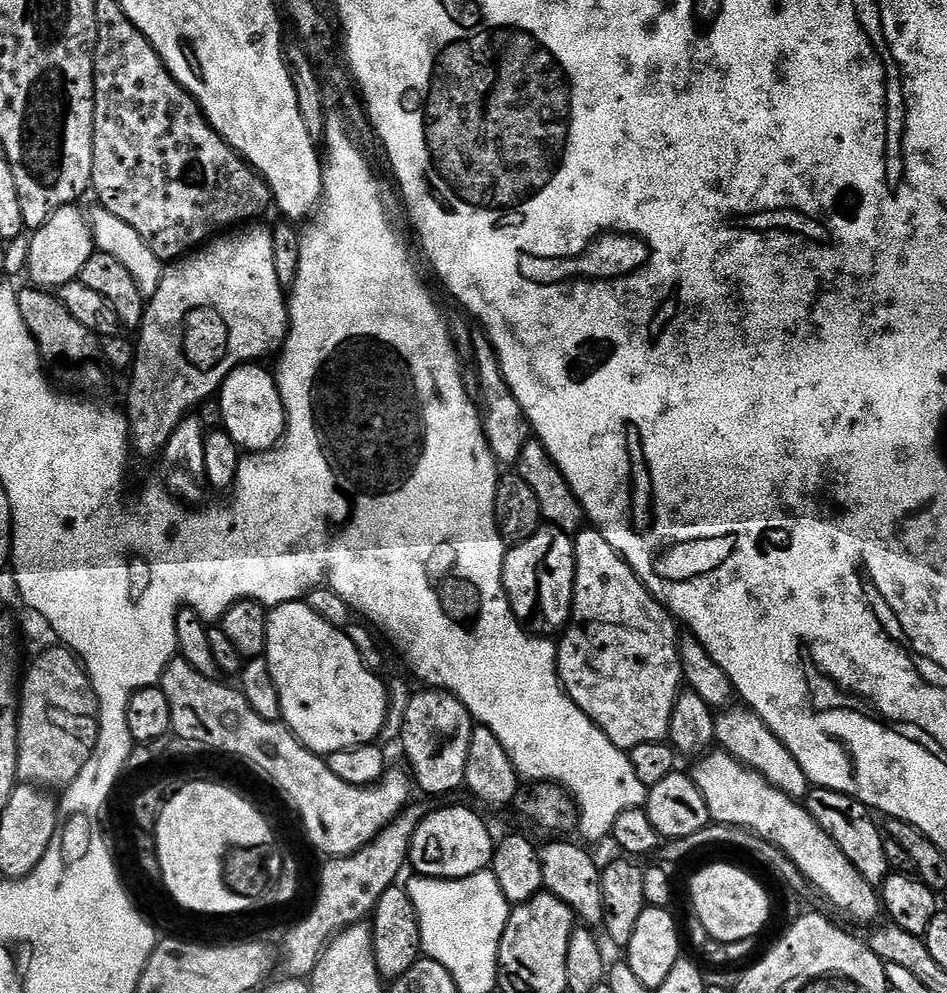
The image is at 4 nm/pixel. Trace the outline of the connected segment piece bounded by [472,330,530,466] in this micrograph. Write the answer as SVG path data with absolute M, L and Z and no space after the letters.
M482 330L473 331L474 350L476 351L475 371L480 371L480 392L484 395L484 404L482 400L482 419L484 421L484 433L488 448L493 456L501 465L512 464L519 465L522 458L522 450L526 450L530 439L530 429L528 419L518 406L518 398L510 390L506 378L500 369L500 360L496 357L496 352L492 344L488 341L488 335Z

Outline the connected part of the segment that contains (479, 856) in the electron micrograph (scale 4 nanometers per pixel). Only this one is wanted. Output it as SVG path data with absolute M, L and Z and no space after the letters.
M440 808L437 812L429 811L425 815L424 820L418 826L418 830L414 834L412 839L412 850L410 853L410 864L411 867L416 867L414 870L416 876L431 876L433 880L461 880L467 876L473 876L479 872L485 871L491 865L492 862L492 853L494 851L494 839L492 840L492 832L490 829L484 825L484 820L475 812L472 808Z

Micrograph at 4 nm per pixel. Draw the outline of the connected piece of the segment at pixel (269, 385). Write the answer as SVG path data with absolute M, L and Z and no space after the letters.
M260 362L240 364L224 379L224 384L218 393L222 408L223 431L228 432L230 438L234 438L237 446L248 454L273 451L283 441L284 433L288 431L288 419L286 418L280 387L276 385L275 375L271 371L267 372L263 368L264 366Z

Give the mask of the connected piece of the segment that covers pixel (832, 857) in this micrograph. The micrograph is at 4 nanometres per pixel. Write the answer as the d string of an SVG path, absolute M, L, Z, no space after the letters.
M713 750L699 761L690 775L696 781L698 790L706 798L712 820L734 828L746 828L749 833L761 836L771 842L779 852L784 852L798 866L809 885L813 884L834 907L856 920L876 920L882 916L882 896L879 891L838 850L838 842L818 826L801 801L793 800L782 790L775 788L751 768L744 767L723 750Z

